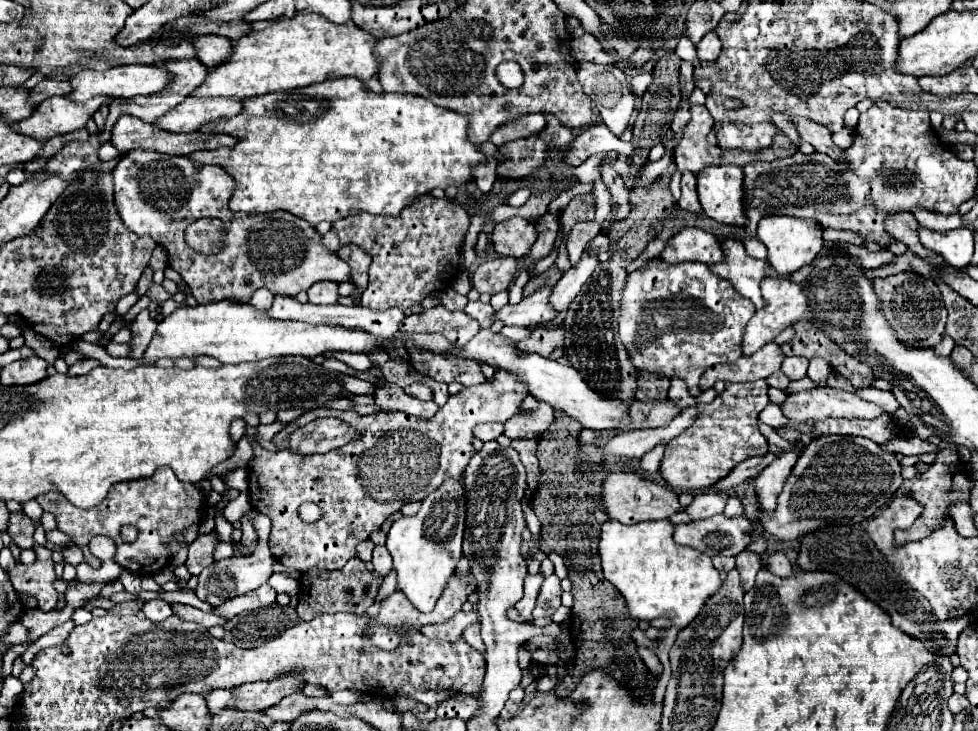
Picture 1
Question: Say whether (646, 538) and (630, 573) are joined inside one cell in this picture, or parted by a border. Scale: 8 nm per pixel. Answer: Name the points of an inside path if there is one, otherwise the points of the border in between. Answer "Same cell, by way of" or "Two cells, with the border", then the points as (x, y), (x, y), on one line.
Same cell, by way of (639, 557)

